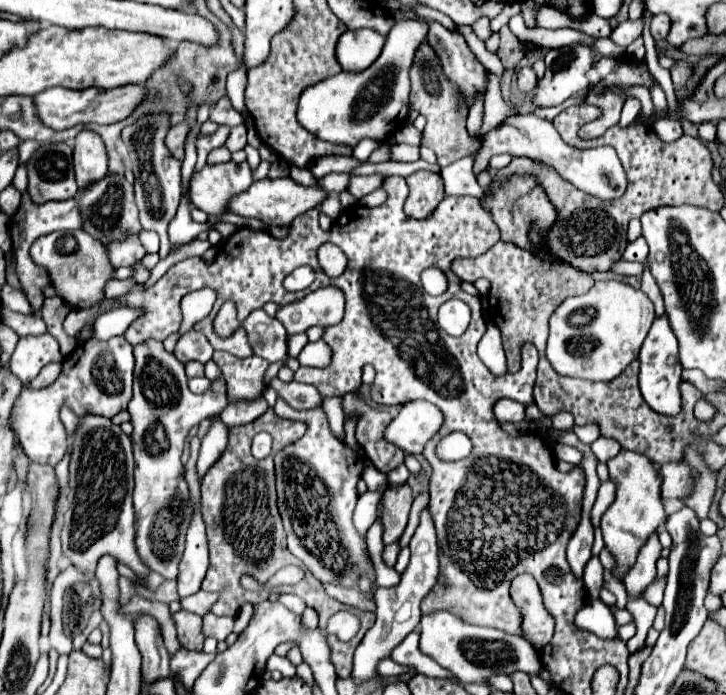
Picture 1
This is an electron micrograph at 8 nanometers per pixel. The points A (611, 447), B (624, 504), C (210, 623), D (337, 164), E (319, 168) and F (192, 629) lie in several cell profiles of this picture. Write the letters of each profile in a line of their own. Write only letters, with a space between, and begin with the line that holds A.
A
B
C
D E
F

